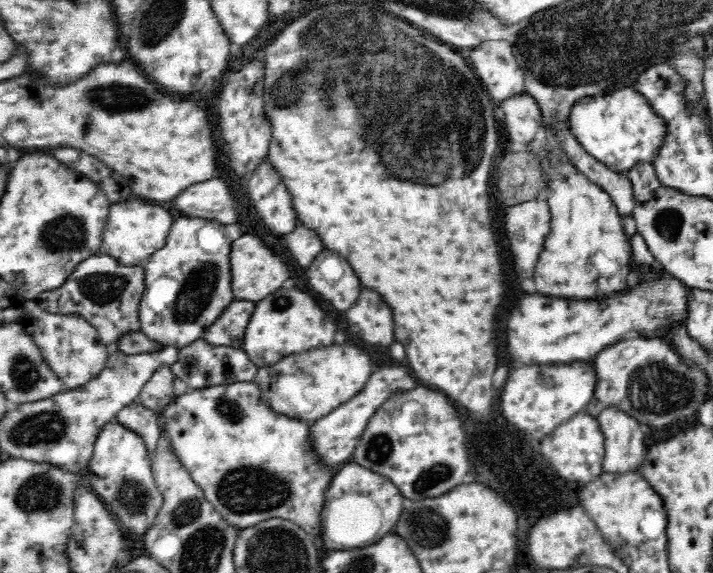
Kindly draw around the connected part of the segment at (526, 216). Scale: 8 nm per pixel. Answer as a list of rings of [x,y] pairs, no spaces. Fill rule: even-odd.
[[[539,198],[508,206],[505,216],[504,228],[514,250],[516,274],[528,278],[550,234],[550,208],[545,198]]]

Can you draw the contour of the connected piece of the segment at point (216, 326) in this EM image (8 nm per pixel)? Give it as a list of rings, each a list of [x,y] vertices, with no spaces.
[[[235,299],[224,308],[224,312],[204,334],[204,338],[213,345],[242,348],[247,330],[246,326],[252,318],[254,308],[256,308],[255,302]]]

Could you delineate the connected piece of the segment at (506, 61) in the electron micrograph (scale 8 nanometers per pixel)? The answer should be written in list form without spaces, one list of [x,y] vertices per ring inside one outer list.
[[[505,40],[486,41],[466,50],[484,88],[494,100],[505,101],[516,94],[527,94],[524,73]]]

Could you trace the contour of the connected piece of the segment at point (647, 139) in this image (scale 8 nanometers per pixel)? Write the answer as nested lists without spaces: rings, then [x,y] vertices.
[[[635,87],[620,88],[610,94],[598,93],[577,100],[569,112],[572,135],[596,160],[616,172],[625,173],[638,164],[652,164],[666,142],[666,119],[654,111],[650,101]]]

